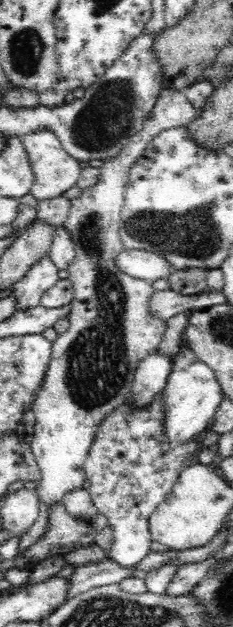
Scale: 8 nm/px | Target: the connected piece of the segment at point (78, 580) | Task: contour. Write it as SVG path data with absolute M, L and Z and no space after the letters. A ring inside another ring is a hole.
M108 557L100 563L86 563L72 573L70 585L66 591L66 599L62 603L93 587L112 585L112 583L119 584L123 579L130 577L134 570L134 568L124 569L122 566L118 566Z

